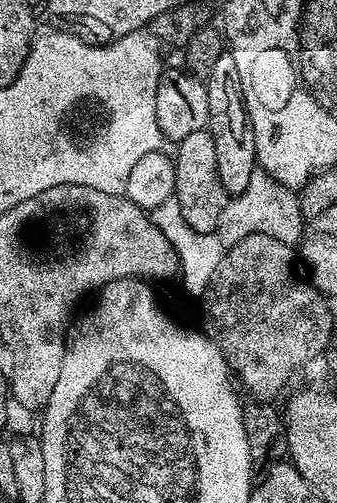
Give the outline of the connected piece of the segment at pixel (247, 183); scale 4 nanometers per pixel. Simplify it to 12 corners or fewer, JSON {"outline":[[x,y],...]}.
{"outline":[[228,50],[204,78],[226,193],[255,183],[256,134]]}

